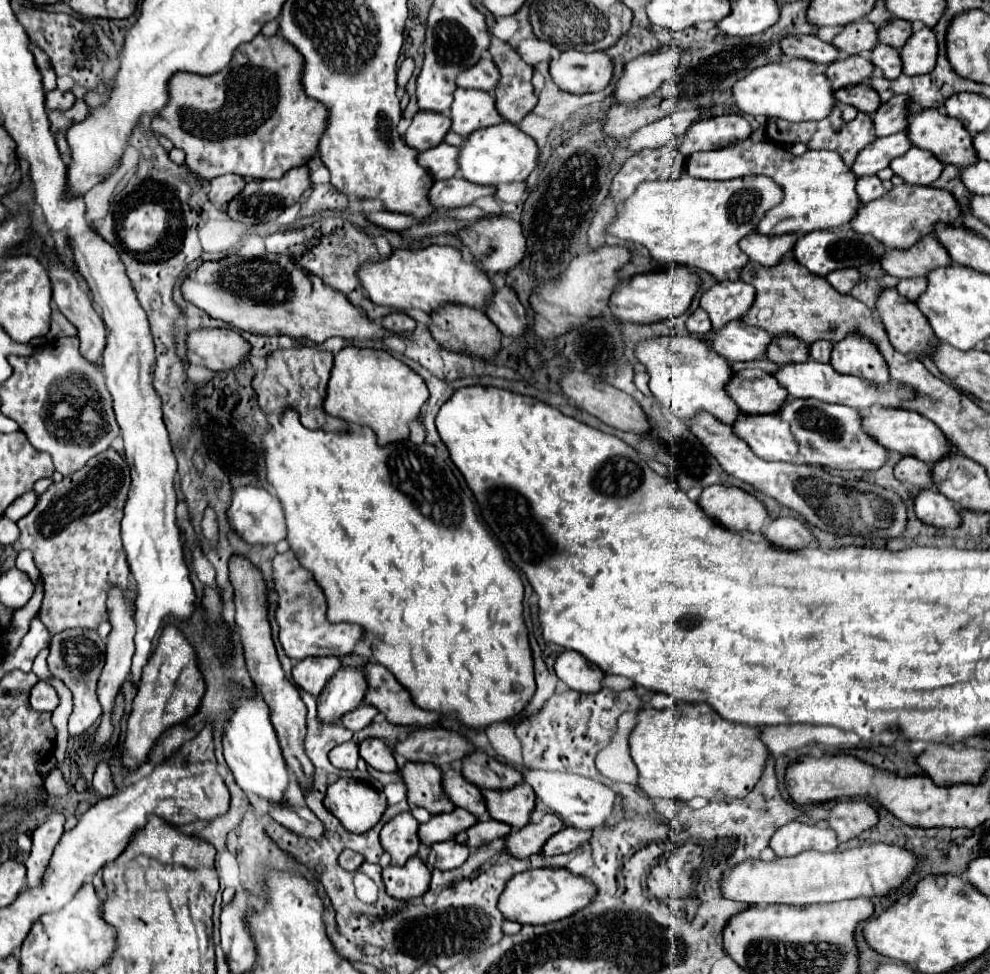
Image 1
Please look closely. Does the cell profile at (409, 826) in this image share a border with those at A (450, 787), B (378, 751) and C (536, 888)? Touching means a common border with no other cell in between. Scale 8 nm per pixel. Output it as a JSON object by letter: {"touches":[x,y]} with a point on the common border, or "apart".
{"A":"apart","B":"apart","C":"apart"}

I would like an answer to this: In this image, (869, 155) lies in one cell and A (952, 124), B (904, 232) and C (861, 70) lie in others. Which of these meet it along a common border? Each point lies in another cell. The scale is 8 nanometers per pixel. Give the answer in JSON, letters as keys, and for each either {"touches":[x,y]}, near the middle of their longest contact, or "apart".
{"A":{"touches":[909,137]},"B":"apart","C":"apart"}

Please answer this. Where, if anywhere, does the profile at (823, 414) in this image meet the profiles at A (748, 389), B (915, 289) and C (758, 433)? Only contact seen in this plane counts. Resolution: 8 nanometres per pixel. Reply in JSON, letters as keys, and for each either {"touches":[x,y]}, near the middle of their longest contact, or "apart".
{"A":{"touches":[781,406]},"B":"apart","C":{"touches":[792,434]}}

